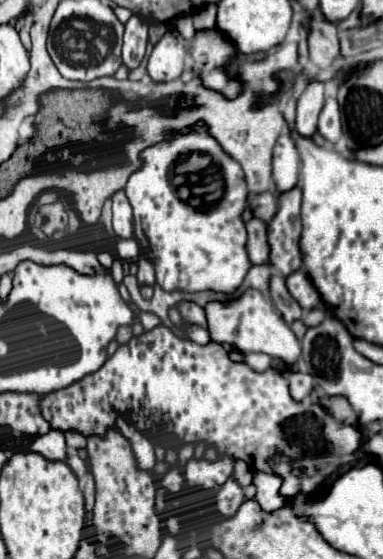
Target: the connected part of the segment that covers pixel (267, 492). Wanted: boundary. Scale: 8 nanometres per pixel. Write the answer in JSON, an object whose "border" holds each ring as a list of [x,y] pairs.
{"border":[[[254,472],[254,486],[258,488],[256,492],[256,500],[262,506],[264,512],[274,512],[280,510],[288,504],[292,504],[290,498],[284,498],[280,494],[280,478],[276,478],[276,474],[264,474],[264,472]]]}

